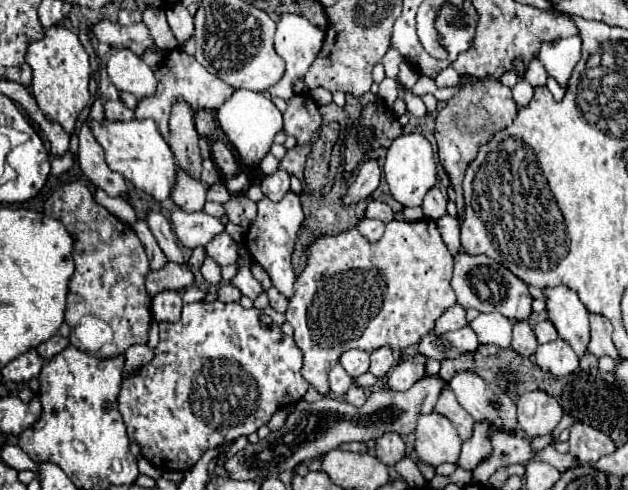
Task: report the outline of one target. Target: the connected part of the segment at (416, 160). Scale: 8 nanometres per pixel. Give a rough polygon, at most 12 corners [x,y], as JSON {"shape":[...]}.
{"shape":[[403,133],[387,149],[385,179],[405,207],[435,185],[431,143]]}

